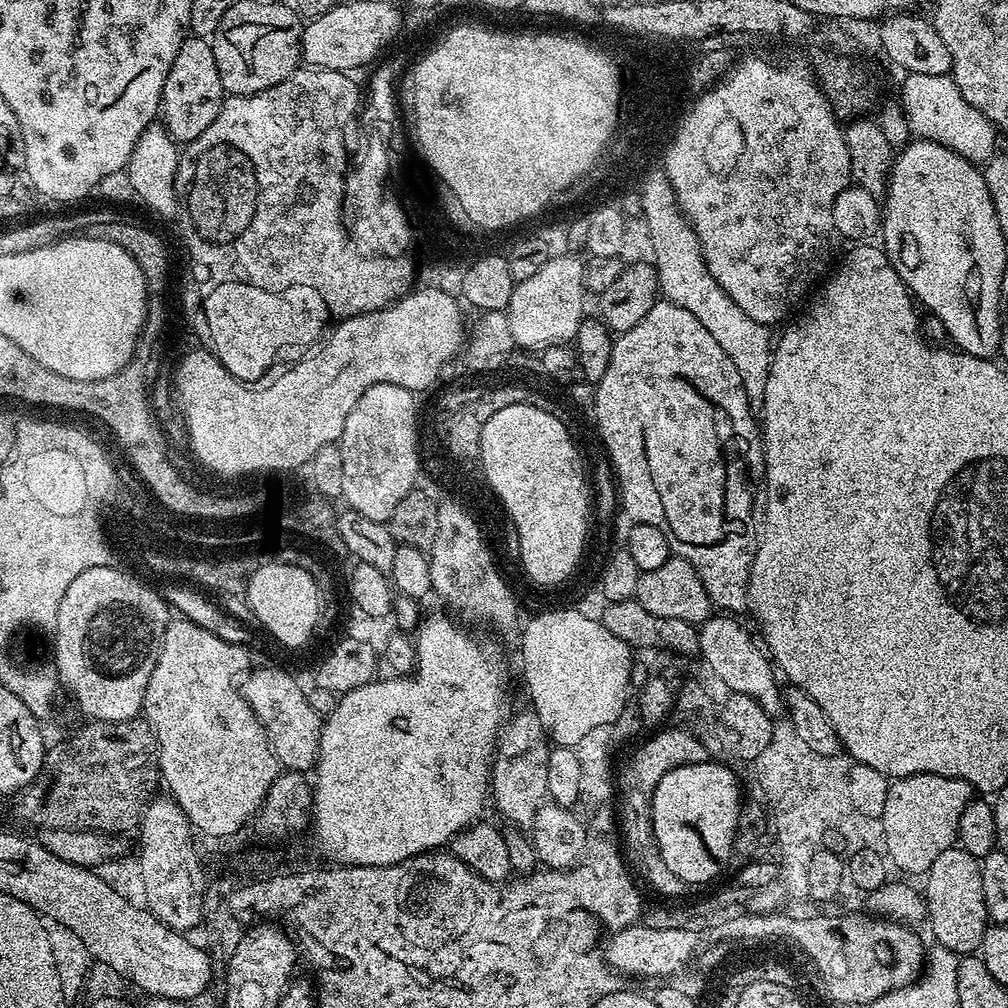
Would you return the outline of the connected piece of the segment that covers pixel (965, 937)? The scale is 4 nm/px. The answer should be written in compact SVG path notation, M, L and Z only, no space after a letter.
M962 847L947 848L938 854L938 858L934 858L923 880L922 899L926 905L926 924L932 927L935 943L956 953L957 957L975 953L990 923L986 902L982 902L980 860Z

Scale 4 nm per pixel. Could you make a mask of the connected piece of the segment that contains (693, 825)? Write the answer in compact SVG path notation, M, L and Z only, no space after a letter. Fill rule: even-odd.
M683 764L670 770L652 791L652 834L660 848L666 866L676 875L677 881L704 884L720 872L720 864L732 859L732 839L736 837L736 824L740 820L740 784L724 764Z

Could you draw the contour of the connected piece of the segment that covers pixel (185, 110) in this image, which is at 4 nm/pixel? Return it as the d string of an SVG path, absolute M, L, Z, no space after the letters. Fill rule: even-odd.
M189 35L182 42L182 50L178 50L178 58L174 58L174 66L170 66L170 74L166 74L166 82L162 86L160 112L164 127L177 142L198 138L206 126L215 122L225 99L226 93L218 74L218 62L214 62L211 43L205 37Z

